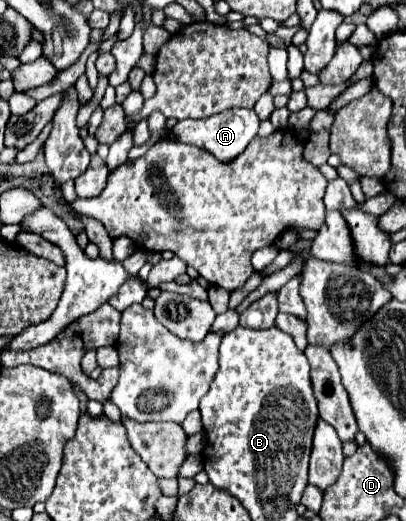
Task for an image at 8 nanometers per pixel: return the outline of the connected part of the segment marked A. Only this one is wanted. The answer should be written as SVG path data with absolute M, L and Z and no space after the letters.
M233 108L233 110L227 110L227 112L221 112L219 116L211 116L207 120L179 120L177 122L177 132L171 132L171 134L179 142L199 146L199 148L211 152L219 162L229 164L257 136L257 130L259 130L259 116L253 110Z

